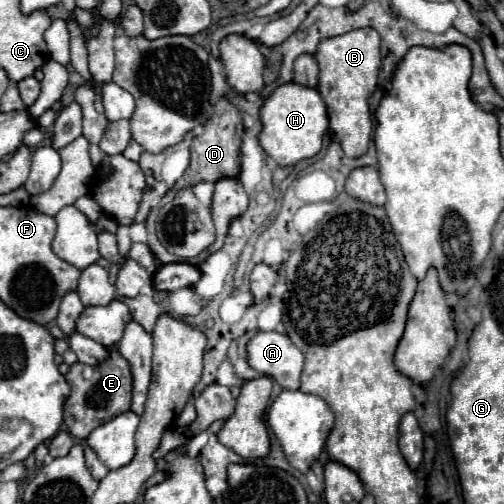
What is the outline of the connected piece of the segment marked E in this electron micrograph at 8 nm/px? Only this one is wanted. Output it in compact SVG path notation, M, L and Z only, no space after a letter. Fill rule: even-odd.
M106 347L110 357L100 361L98 365L84 365L84 363L74 363L66 375L66 381L72 389L66 405L64 405L64 423L68 425L68 433L72 433L78 439L86 439L98 425L104 421L110 421L112 417L124 413L130 409L132 403L132 371L128 361L120 355L118 347ZM72 405L82 405L84 407L84 417L76 419L70 413Z

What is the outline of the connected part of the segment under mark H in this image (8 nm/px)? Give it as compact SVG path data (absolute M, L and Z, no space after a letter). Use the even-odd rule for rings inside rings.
M296 81L282 83L276 87L270 97L260 107L260 123L262 131L258 135L262 149L278 163L278 165L292 165L300 159L314 157L322 147L322 135L328 129L326 105L314 87L300 85Z

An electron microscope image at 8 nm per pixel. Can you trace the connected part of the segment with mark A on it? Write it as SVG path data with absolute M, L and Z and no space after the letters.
M258 331L248 341L248 365L276 379L284 389L300 387L300 373L304 365L302 351L288 335L278 331Z

